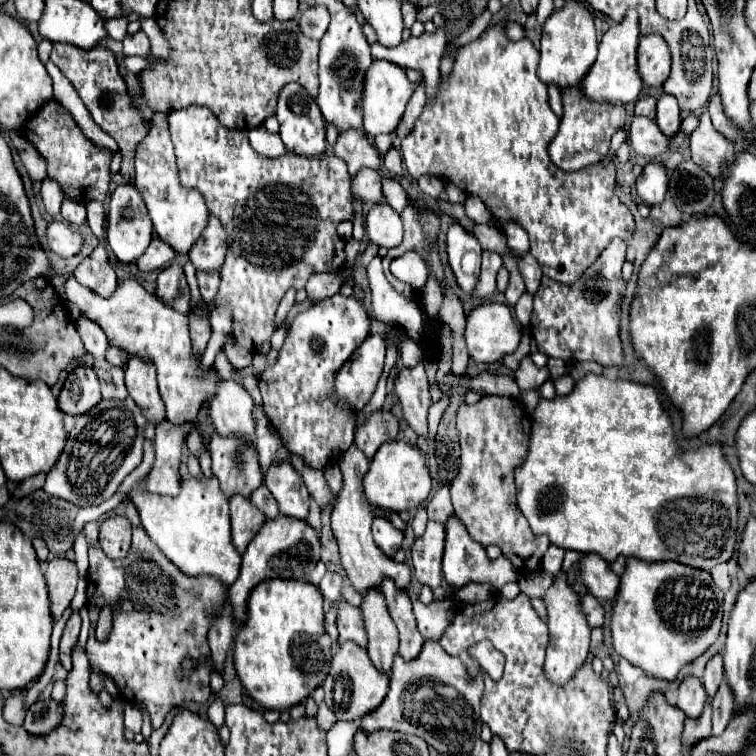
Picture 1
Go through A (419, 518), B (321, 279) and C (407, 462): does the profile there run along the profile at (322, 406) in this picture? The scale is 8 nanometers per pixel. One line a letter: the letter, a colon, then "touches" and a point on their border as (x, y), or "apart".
A: apart
B: touches (327, 297)
C: apart

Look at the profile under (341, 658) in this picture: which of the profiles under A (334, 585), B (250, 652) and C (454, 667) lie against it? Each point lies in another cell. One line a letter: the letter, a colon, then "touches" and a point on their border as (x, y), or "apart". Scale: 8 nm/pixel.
A: apart
B: touches (328, 666)
C: touches (382, 701)

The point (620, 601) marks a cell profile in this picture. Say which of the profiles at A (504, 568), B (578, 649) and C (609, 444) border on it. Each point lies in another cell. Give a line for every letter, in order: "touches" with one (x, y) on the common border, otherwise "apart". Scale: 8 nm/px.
A: apart
B: apart
C: touches (669, 560)

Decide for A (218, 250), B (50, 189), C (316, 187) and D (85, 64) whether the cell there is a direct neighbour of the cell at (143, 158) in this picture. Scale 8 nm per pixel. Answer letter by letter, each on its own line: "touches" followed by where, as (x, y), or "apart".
A: touches (200, 235)
B: apart
C: touches (178, 169)
D: touches (135, 150)

